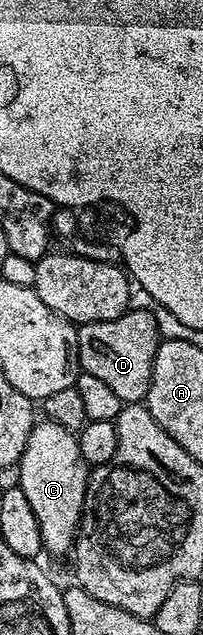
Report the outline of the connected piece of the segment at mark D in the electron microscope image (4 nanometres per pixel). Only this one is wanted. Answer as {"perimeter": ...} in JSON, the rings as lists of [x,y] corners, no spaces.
{"perimeter":[[[128,309],[121,317],[109,321],[97,321],[96,323],[84,323],[78,328],[77,349],[79,350],[79,365],[86,374],[98,377],[105,381],[117,397],[121,397],[124,404],[140,403],[147,398],[147,391],[150,388],[151,374],[153,373],[154,358],[157,355],[161,342],[159,335],[159,323],[151,311],[134,311]]]}

